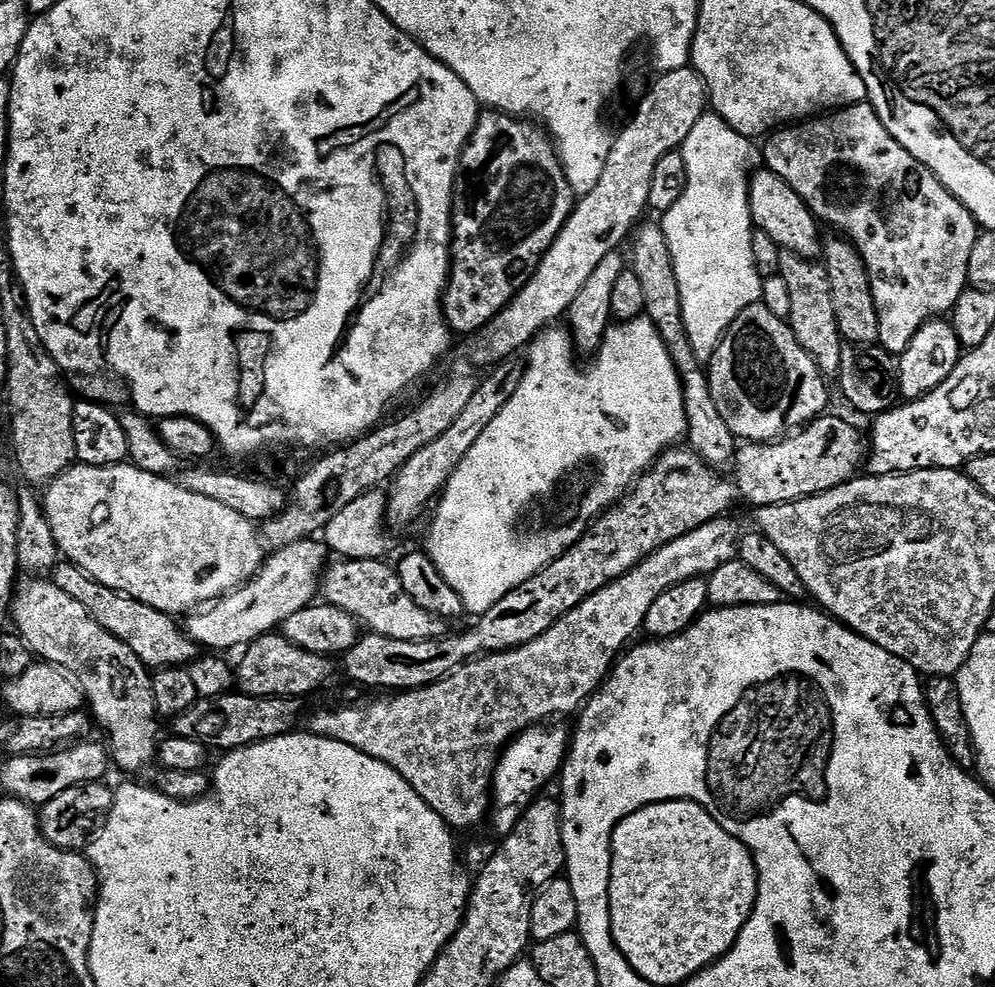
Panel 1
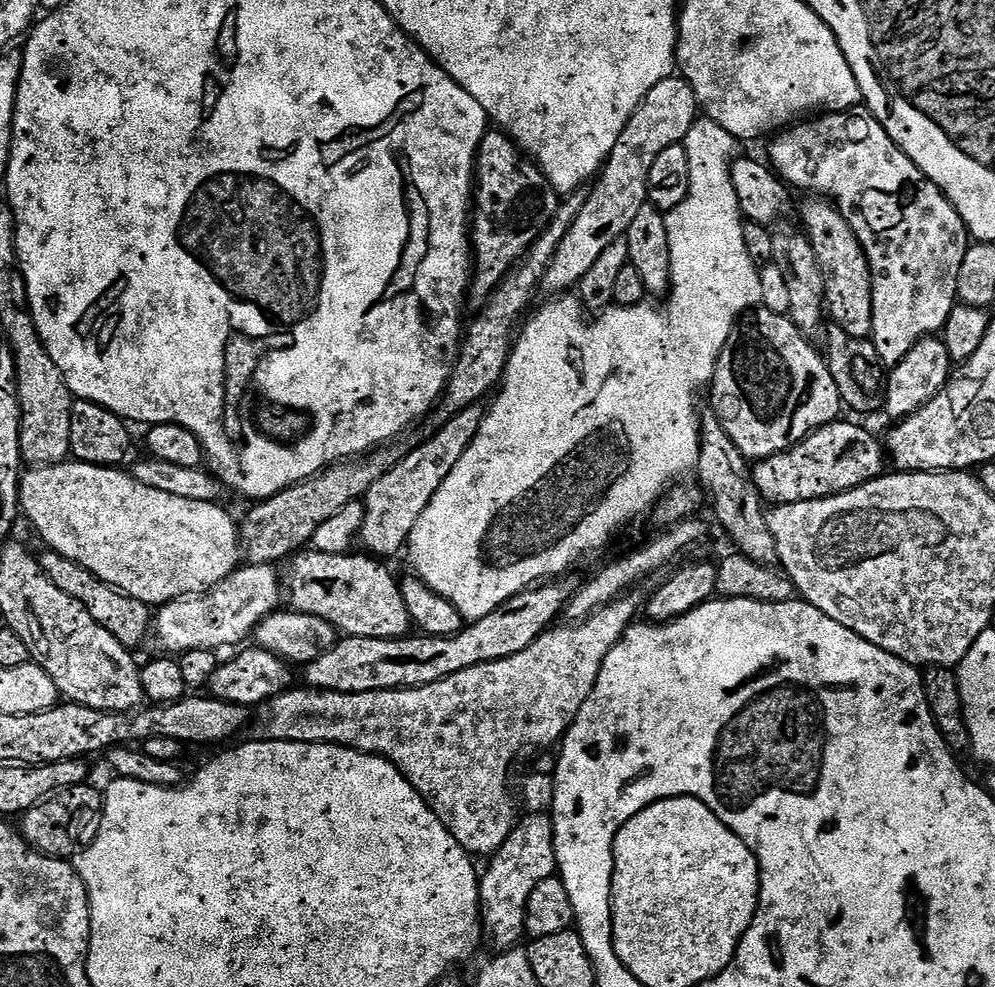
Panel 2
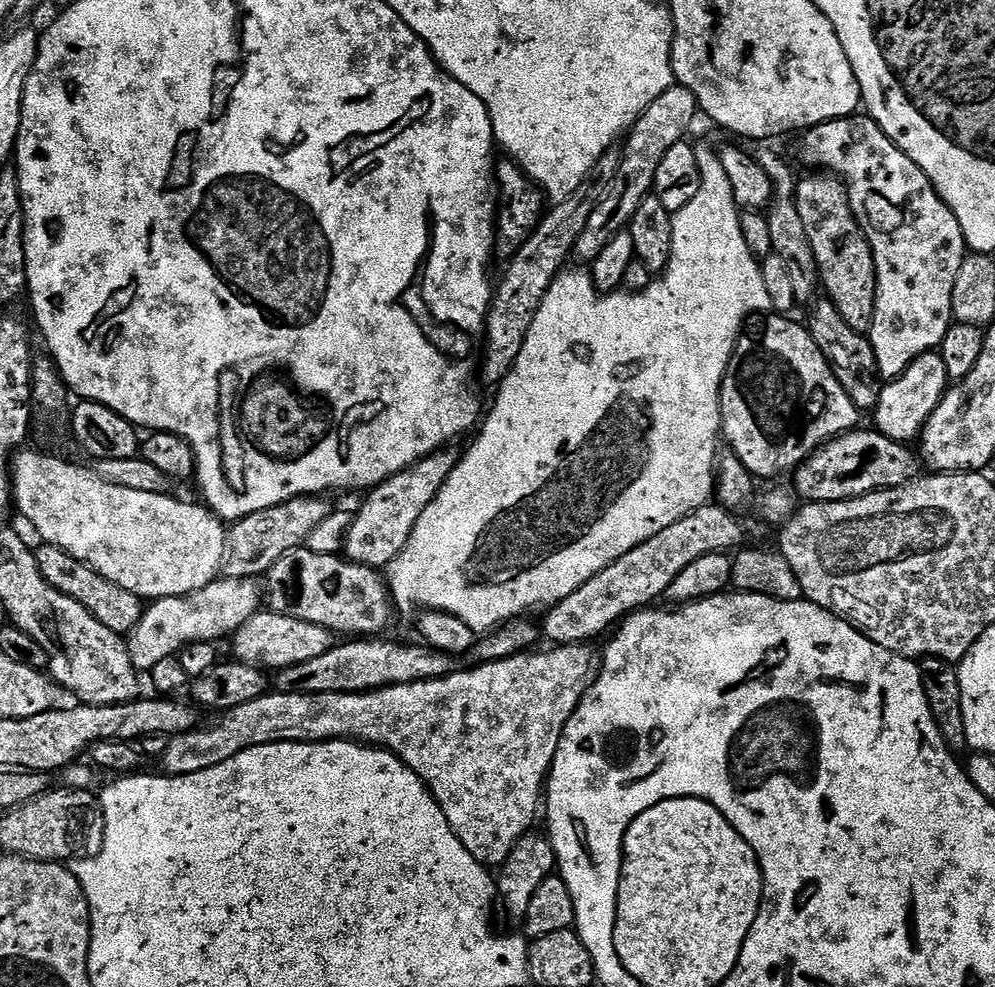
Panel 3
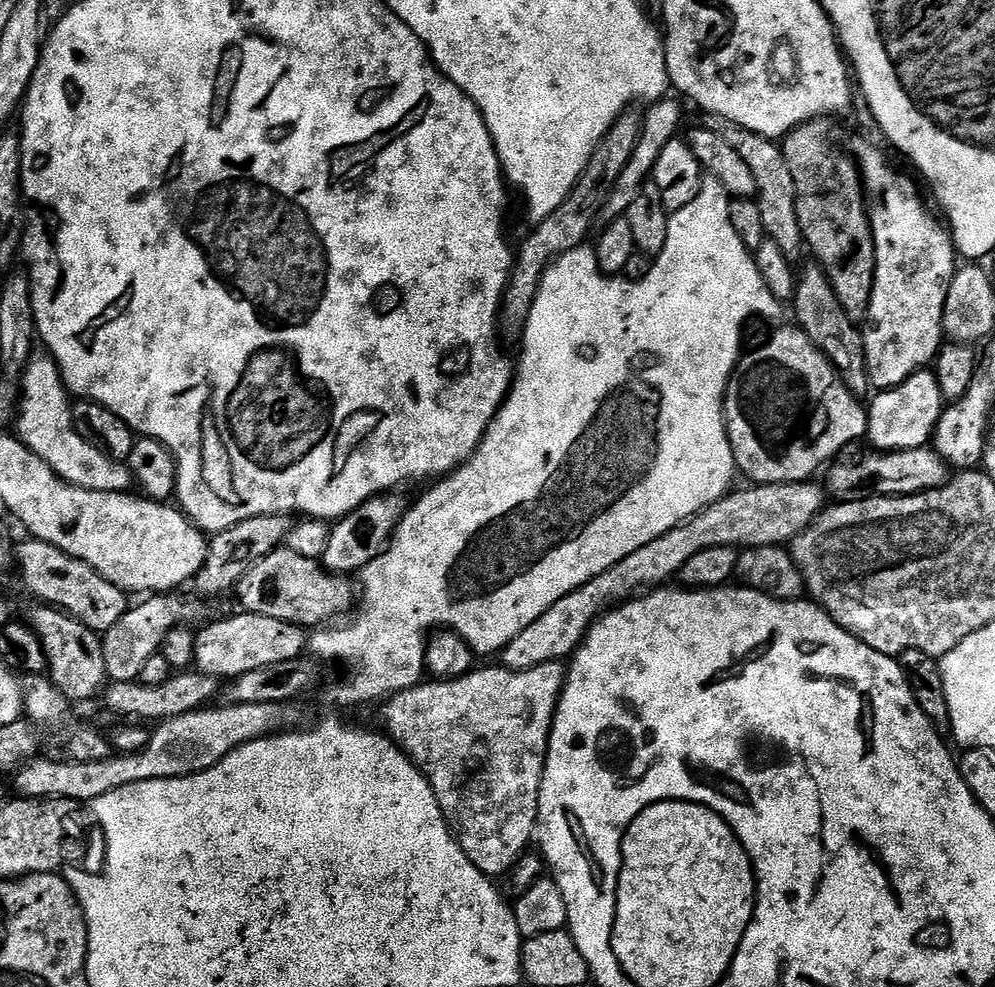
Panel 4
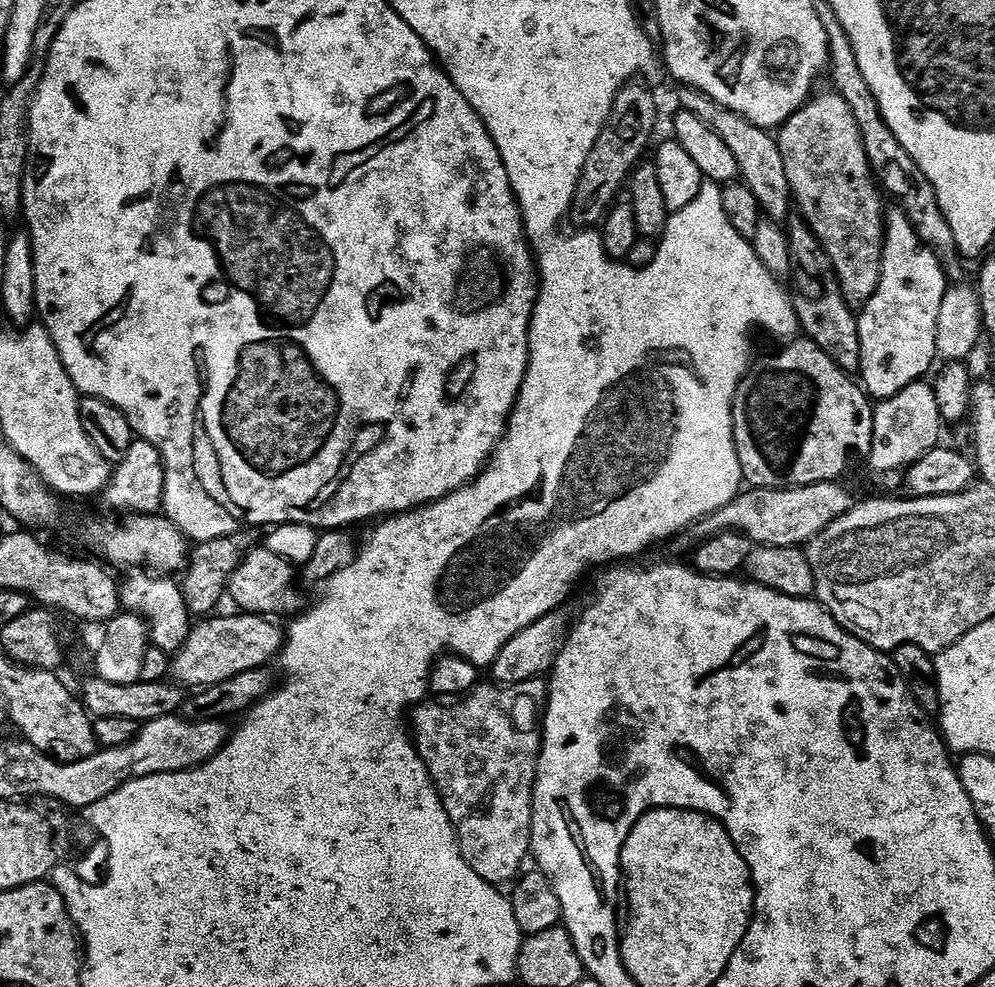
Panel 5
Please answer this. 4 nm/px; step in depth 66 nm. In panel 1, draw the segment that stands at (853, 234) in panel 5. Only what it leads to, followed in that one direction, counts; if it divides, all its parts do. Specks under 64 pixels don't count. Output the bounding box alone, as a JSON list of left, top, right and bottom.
[822,238,880,345]

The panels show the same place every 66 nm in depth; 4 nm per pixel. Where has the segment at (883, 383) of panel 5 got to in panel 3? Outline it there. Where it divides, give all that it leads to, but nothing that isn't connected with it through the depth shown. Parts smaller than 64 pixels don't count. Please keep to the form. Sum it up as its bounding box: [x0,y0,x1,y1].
[800,114,969,381]

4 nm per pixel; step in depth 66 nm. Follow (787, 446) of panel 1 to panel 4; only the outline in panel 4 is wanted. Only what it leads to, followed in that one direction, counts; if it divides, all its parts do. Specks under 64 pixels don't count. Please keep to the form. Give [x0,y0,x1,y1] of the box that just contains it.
[827,446,950,502]

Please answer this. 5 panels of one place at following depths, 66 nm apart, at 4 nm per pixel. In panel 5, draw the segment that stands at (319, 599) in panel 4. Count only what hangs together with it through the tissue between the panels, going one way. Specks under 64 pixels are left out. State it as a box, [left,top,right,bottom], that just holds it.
[226,546,305,618]

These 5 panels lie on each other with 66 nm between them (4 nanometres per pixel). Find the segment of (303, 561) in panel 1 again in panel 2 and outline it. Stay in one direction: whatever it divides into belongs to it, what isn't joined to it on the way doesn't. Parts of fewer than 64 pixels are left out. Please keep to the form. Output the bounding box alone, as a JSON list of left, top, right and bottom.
[154,564,282,654]

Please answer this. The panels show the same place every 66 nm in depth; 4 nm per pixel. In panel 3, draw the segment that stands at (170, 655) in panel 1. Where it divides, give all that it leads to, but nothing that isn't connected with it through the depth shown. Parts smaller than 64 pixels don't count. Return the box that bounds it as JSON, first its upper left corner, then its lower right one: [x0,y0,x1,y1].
[35,546,145,634]

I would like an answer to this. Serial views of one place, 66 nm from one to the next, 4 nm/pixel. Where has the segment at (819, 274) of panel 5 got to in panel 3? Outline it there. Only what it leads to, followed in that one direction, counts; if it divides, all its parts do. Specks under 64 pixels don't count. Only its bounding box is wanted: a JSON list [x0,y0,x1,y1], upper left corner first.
[806,298,882,409]

